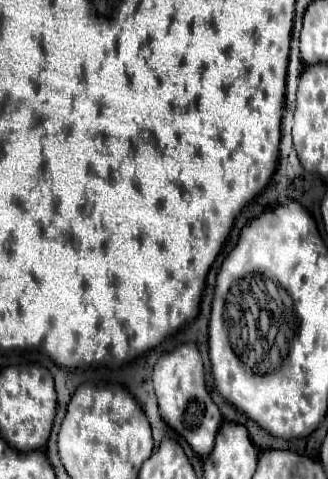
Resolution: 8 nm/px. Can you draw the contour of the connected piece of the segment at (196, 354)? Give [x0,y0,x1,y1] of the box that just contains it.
[152,341,222,457]

